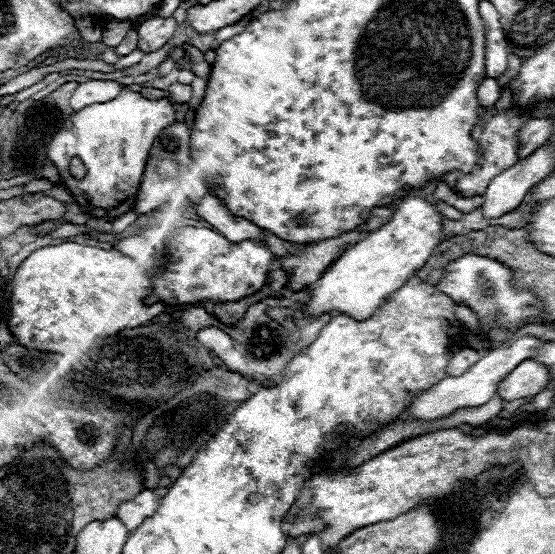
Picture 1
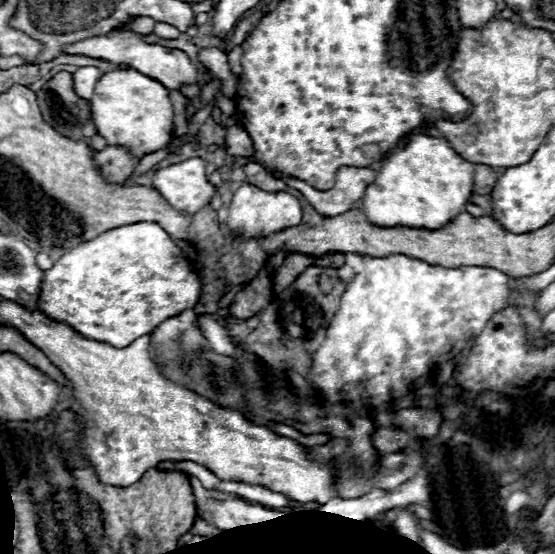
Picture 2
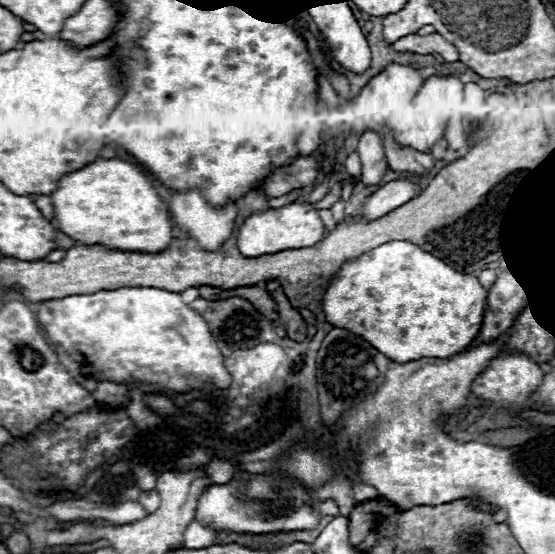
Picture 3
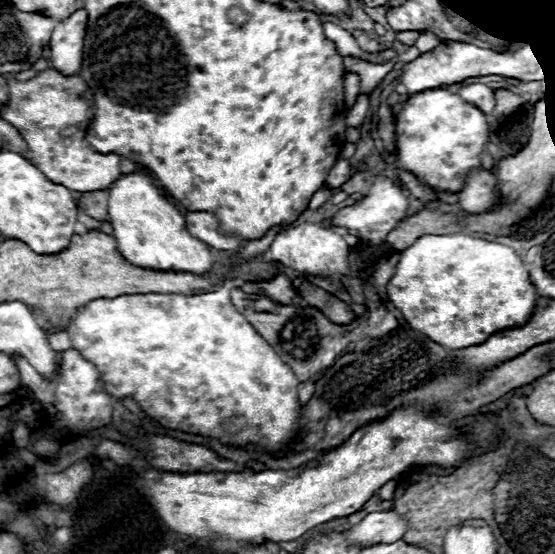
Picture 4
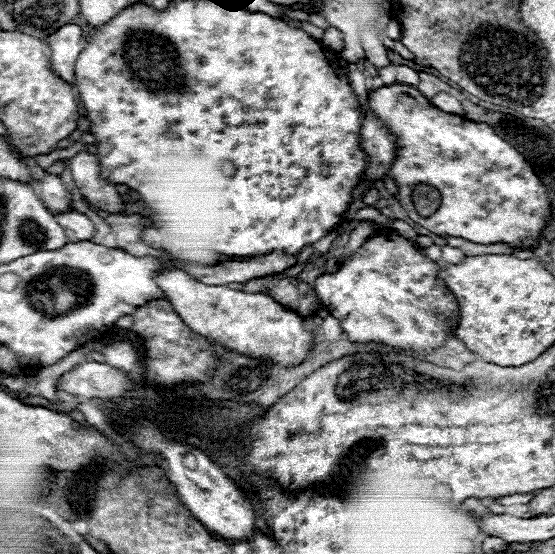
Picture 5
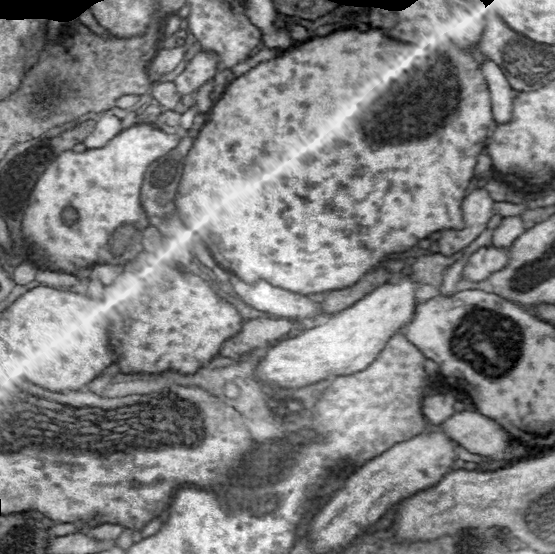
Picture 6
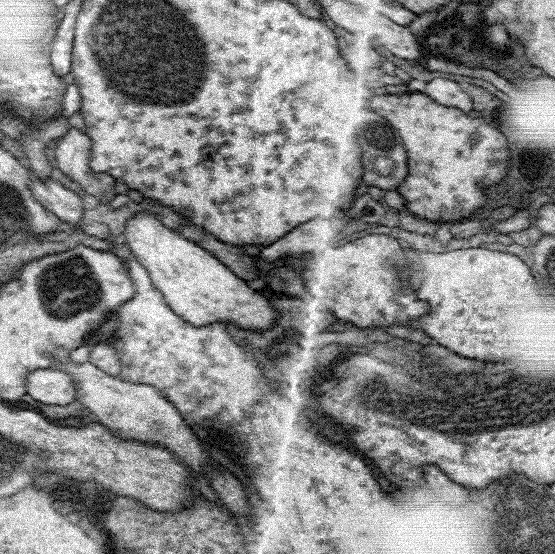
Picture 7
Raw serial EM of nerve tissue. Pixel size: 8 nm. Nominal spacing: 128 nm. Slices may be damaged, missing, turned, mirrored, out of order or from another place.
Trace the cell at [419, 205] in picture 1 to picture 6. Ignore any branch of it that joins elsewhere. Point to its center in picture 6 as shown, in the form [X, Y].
[351, 340]

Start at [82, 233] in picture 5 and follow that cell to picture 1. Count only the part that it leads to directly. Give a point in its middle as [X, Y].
[508, 191]

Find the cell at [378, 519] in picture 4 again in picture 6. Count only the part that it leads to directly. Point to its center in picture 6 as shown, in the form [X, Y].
[81, 545]

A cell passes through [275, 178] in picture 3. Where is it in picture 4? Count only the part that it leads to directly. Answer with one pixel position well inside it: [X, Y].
[339, 174]

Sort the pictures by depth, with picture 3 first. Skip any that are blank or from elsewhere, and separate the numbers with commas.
3, 2, 4, 1, 7, 6, 5

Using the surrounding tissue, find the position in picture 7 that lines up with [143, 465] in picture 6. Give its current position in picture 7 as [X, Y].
[404, 436]

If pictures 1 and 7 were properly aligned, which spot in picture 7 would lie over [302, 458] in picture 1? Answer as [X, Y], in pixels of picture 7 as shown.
[259, 457]

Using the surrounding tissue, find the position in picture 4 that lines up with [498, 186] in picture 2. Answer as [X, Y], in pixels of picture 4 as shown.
[78, 208]

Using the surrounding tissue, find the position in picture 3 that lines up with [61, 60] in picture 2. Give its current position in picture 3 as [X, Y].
[494, 80]

